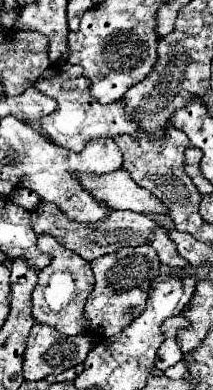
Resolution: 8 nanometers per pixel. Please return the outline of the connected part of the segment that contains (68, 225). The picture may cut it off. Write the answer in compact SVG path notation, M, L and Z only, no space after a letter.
M41 201L33 211L31 211L31 225L35 229L35 233L49 233L53 235L63 247L75 251L77 255L81 255L85 261L97 259L101 255L107 253L115 253L117 249L123 247L137 247L137 245L151 245L153 241L153 229L159 227L159 223L155 219L151 219L149 215L141 215L141 213L129 213L129 211L113 211L105 221L97 223L97 225L79 225L79 223L71 223L53 203L49 201Z

